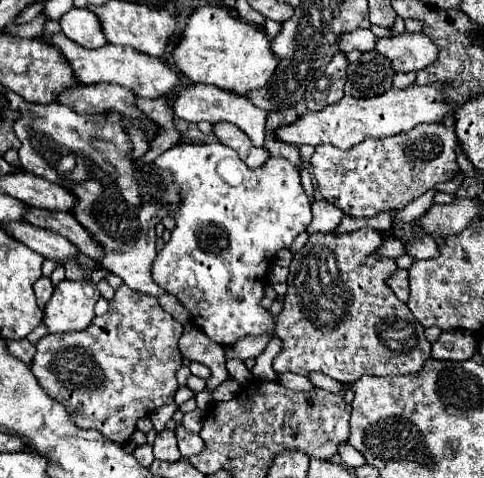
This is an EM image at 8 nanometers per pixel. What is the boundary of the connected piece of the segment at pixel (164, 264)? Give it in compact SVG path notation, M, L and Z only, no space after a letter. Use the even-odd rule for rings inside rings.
M218 142L204 146L172 146L156 158L156 166L172 170L174 180L182 188L182 204L174 216L176 228L172 230L168 244L152 262L152 280L168 294L176 296L192 314L192 324L220 346L230 346L244 336L266 332L272 324L270 314L260 306L266 272L274 254L284 246L290 248L294 238L304 232L312 220L310 200L302 188L298 168L286 158L270 156L264 166L252 170L240 160L238 152Z

